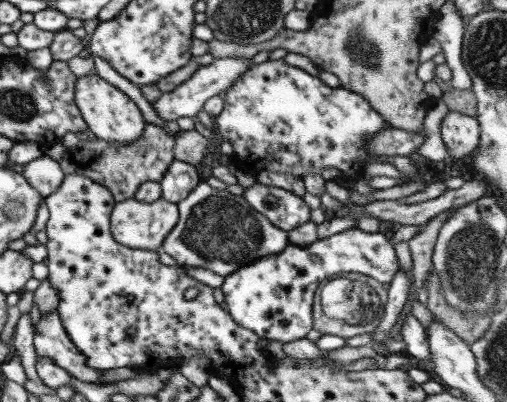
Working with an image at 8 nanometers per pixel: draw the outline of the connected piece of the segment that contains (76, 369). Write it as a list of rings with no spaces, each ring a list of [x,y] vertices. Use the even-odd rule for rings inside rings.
[[[57,310],[43,313],[34,329],[34,347],[37,351],[37,359],[51,357],[57,366],[65,369],[77,380],[107,385],[106,382],[101,381],[101,371],[89,368],[85,364],[87,358],[71,342]]]

